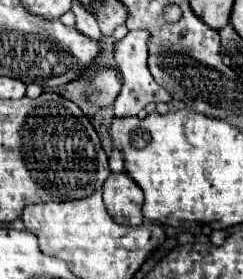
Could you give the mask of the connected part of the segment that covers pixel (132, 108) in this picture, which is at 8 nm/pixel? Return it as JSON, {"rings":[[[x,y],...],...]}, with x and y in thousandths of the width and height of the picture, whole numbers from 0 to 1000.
{"rings":[[[539,108],[506,143],[473,158],[473,215],[498,244],[498,287],[506,287],[506,315],[473,358],[473,423],[556,416],[613,366],[695,366],[704,358],[704,344],[630,287],[605,244],[605,143],[613,143],[605,108]]]}

